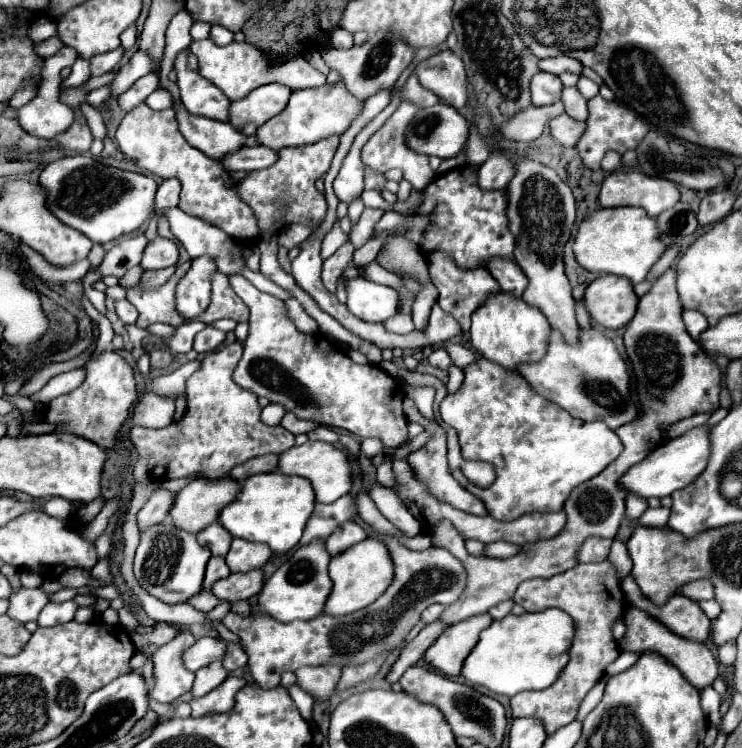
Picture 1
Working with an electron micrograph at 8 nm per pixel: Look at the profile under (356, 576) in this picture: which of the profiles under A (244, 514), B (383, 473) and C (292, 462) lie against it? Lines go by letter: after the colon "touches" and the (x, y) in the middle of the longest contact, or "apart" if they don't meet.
A: apart
B: apart
C: apart

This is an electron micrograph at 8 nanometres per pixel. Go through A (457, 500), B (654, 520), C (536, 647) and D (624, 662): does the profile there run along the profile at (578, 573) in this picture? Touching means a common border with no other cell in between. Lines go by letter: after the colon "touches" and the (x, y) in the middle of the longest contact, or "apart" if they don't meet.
A: apart
B: apart
C: touches (568, 650)
D: touches (610, 662)

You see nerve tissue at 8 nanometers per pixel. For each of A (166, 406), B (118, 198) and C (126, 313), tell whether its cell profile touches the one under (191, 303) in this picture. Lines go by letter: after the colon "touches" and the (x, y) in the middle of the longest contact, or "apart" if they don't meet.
A: apart
B: apart
C: apart

